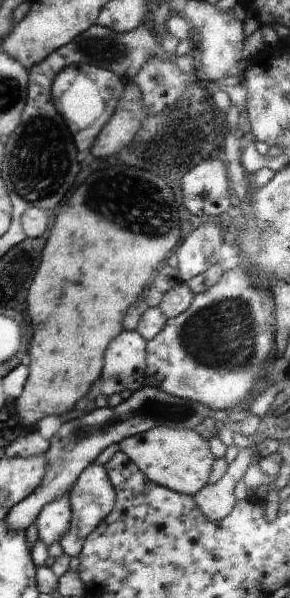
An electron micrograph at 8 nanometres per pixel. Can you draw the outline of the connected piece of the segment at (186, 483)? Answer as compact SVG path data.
M155 427L147 429L143 433L137 433L133 437L125 437L117 443L117 453L123 453L127 461L131 461L147 481L153 485L165 487L179 495L195 497L203 487L207 487L207 477L211 471L213 457L209 453L207 441L197 435L195 431L183 431L183 429L167 429L167 427Z

